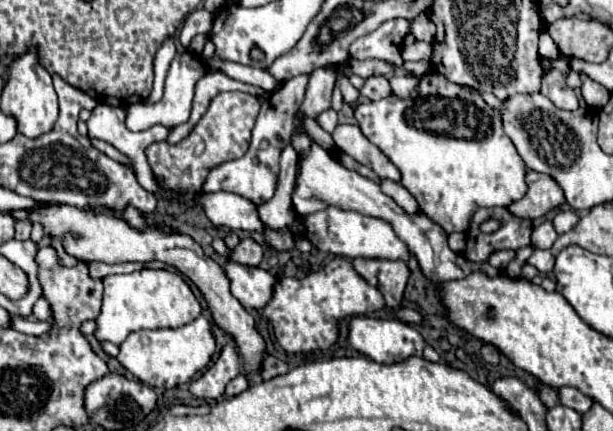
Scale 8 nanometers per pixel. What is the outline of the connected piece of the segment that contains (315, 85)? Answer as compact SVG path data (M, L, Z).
M332 65L320 67L320 69L310 73L306 97L304 97L304 103L300 105L298 115L296 115L298 121L302 121L304 117L316 119L322 111L330 109L330 97L332 97L334 81L336 81L336 67L332 67Z

